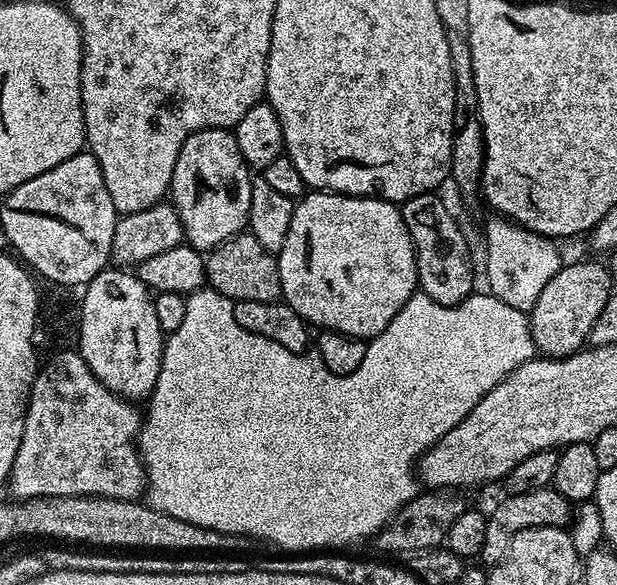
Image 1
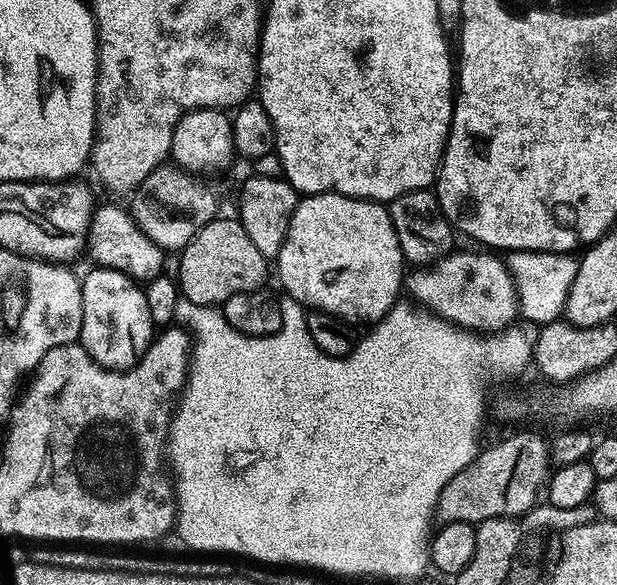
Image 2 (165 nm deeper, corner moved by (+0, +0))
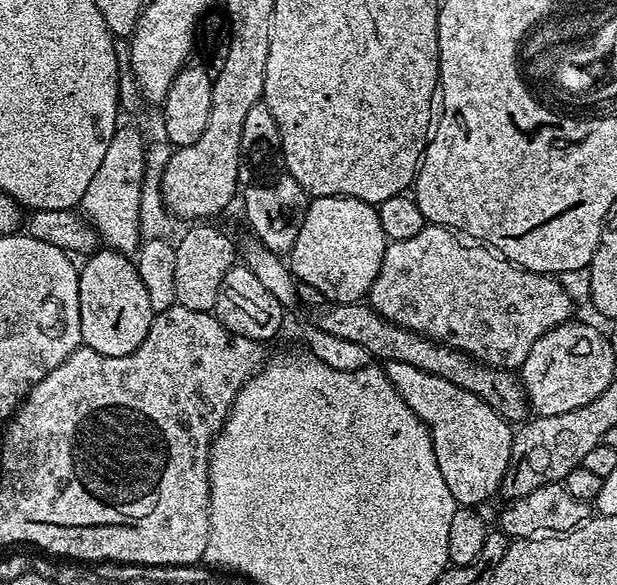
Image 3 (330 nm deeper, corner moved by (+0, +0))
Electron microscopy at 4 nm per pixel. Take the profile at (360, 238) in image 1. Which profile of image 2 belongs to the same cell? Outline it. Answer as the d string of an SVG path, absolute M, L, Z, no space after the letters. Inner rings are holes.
M313 192L297 199L286 242L282 242L282 250L274 257L274 272L280 275L280 284L291 299L309 309L339 316L353 326L379 322L401 299L406 284L406 261L387 207L337 192Z

